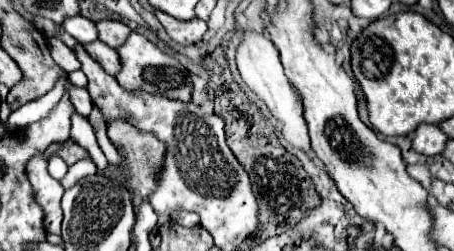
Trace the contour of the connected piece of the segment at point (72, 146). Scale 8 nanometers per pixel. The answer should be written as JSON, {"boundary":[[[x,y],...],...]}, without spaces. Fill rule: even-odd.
{"boundary":[[[71,137],[63,143],[63,147],[61,147],[55,155],[59,155],[67,165],[73,165],[73,163],[77,163],[79,159],[87,159],[87,157],[89,157],[89,153],[87,153],[81,145],[77,145]]]}

